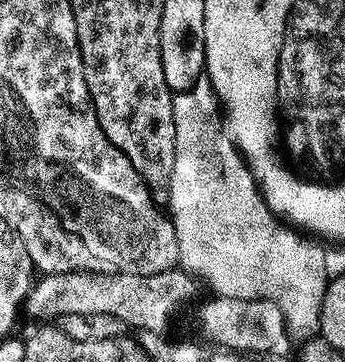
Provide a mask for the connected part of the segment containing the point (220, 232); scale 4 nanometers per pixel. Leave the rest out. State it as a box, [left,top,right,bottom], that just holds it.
[168,88,328,331]

